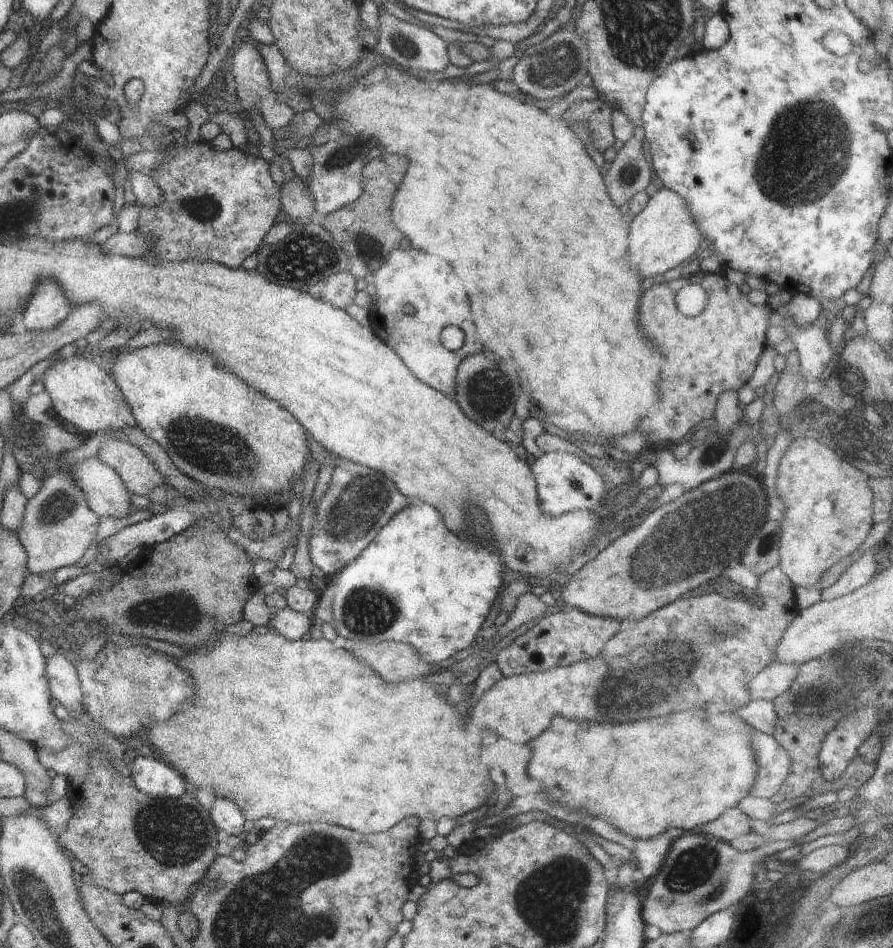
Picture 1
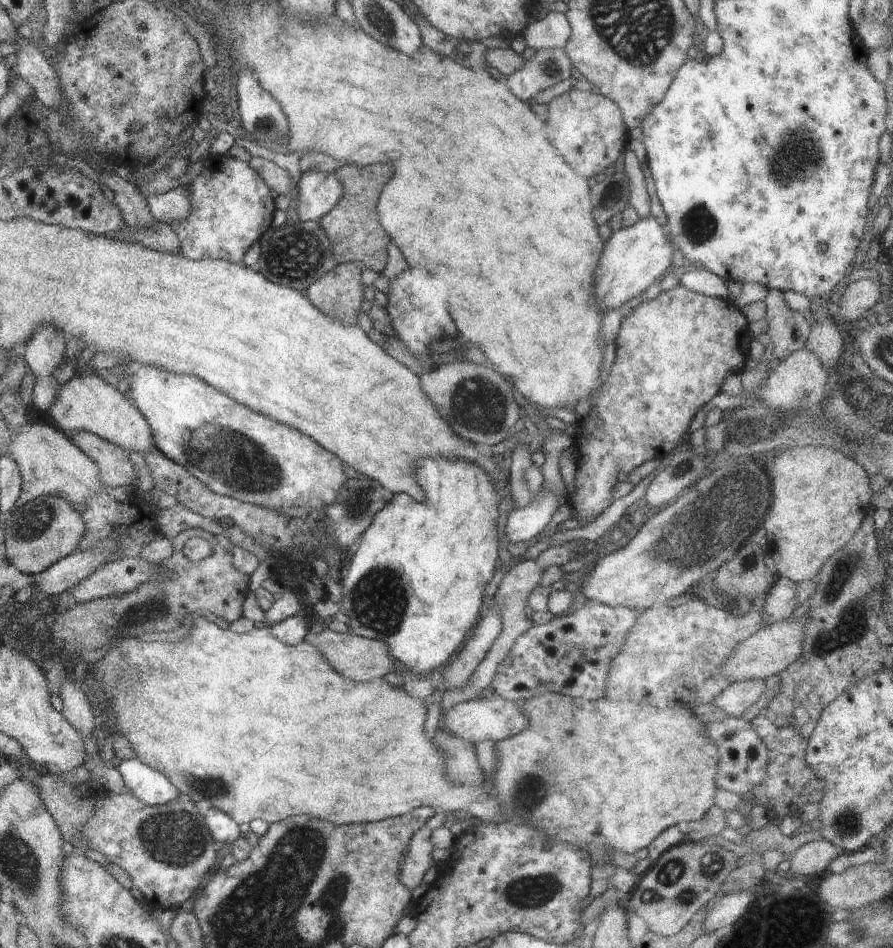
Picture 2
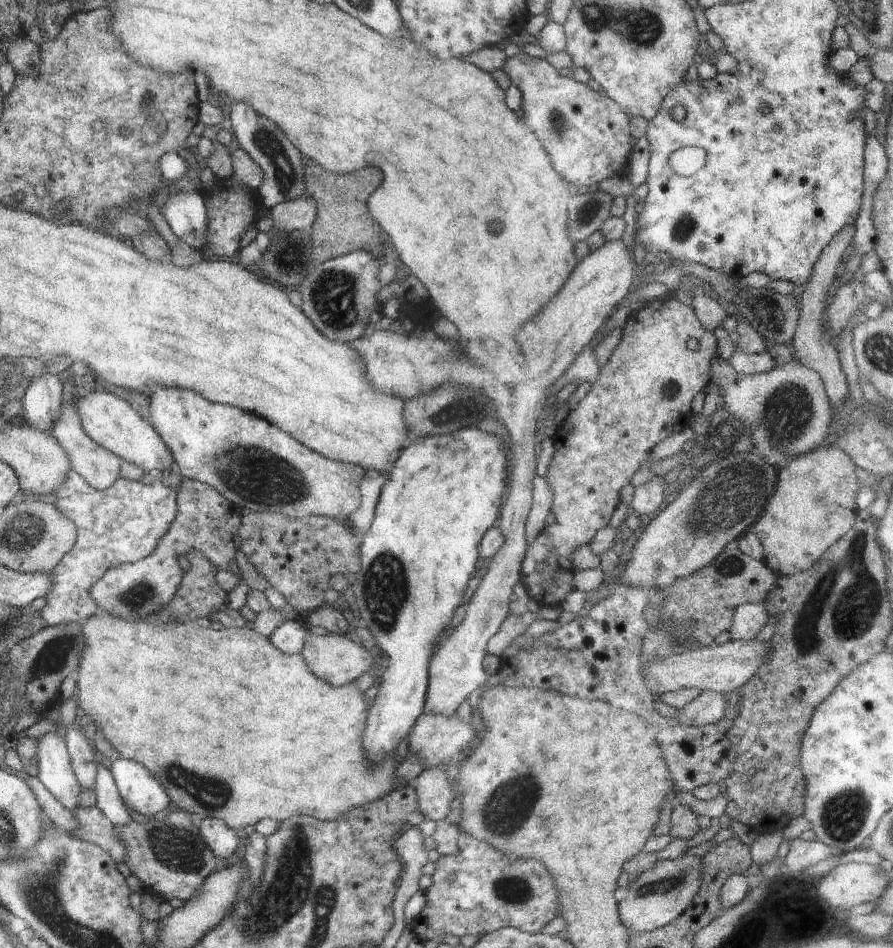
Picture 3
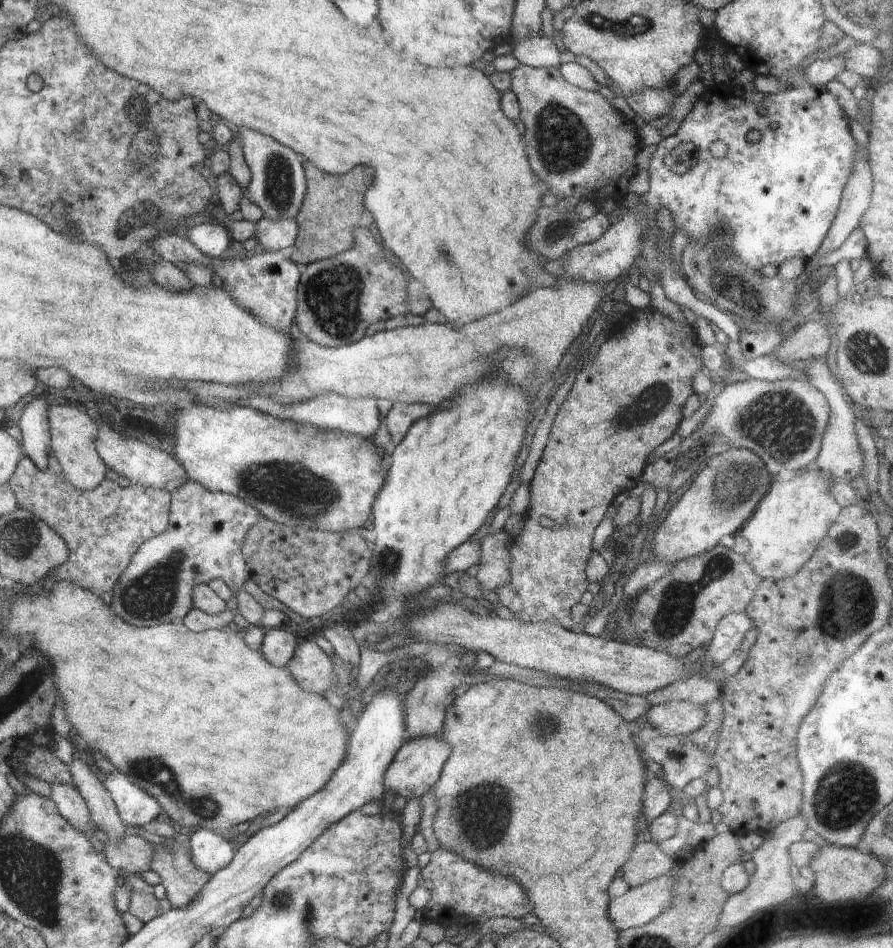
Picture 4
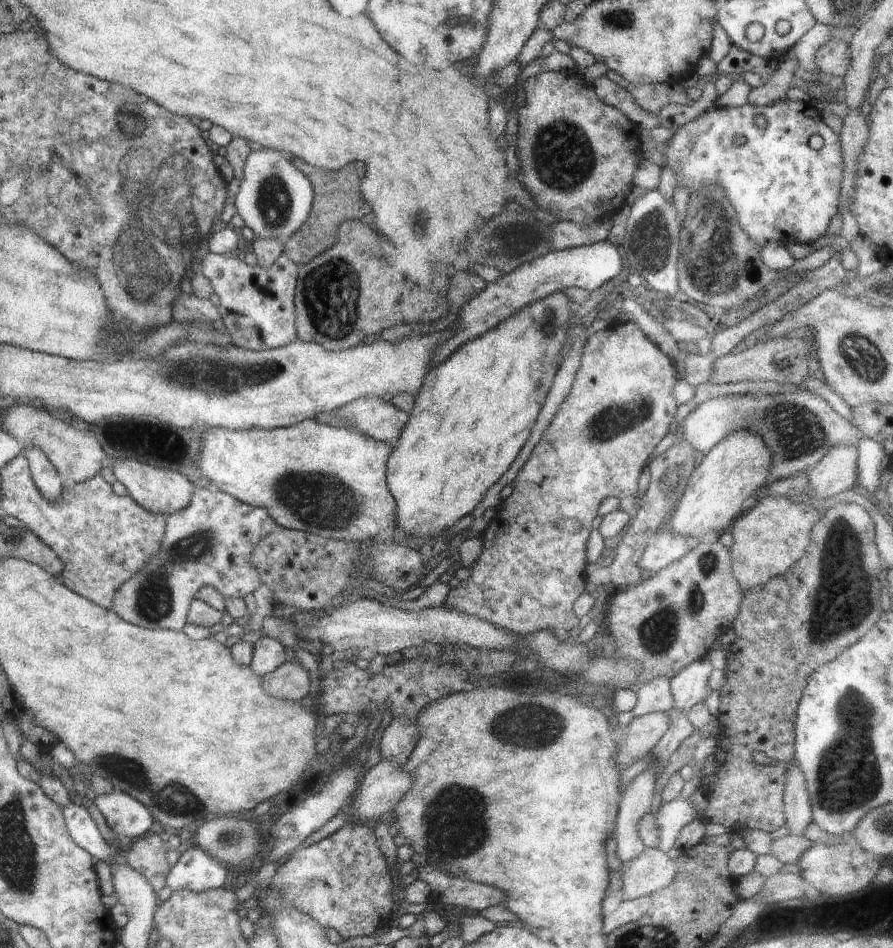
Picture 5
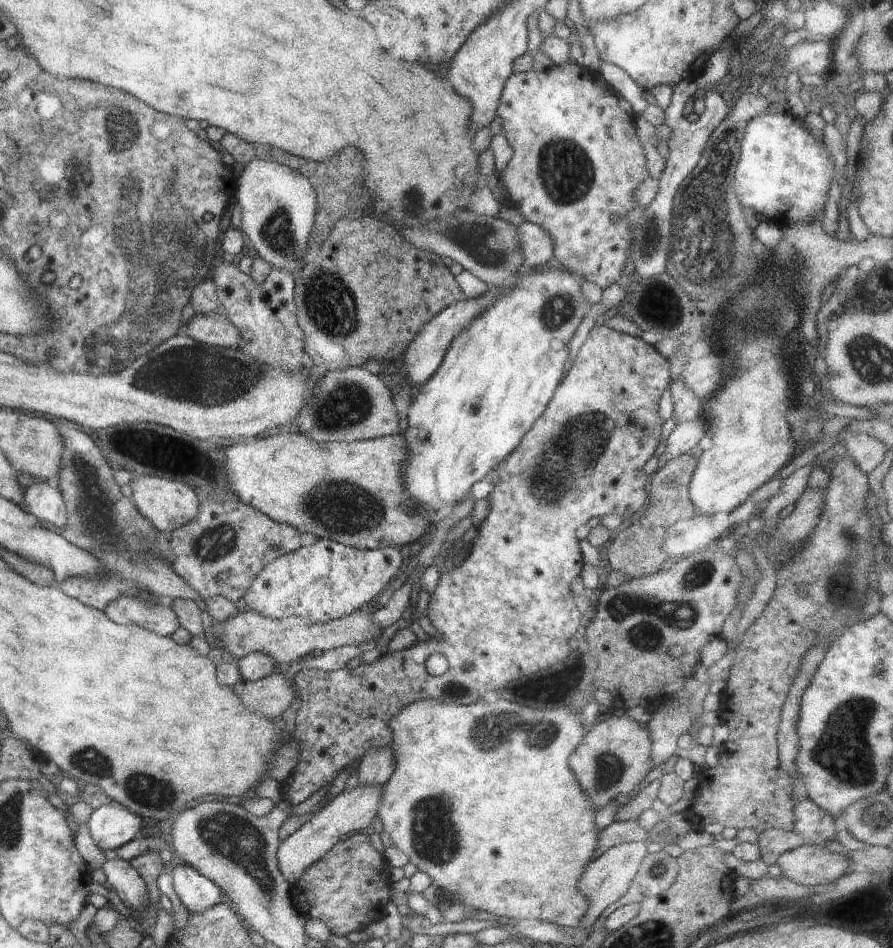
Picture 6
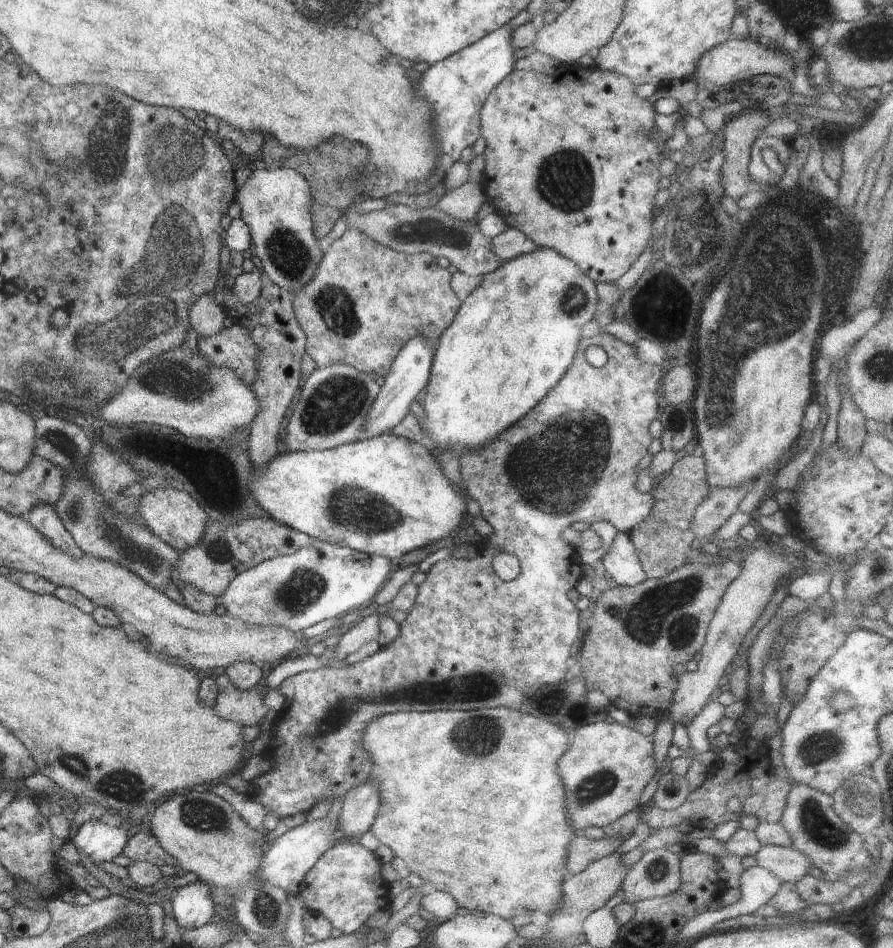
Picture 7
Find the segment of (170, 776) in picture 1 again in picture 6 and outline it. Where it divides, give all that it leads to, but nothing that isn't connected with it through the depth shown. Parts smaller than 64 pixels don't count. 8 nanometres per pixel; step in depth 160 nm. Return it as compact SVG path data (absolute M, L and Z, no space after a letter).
M111 802L106 806L96 808L90 820L88 830L94 844L101 850L115 850L127 845L142 828L140 818L118 802Z

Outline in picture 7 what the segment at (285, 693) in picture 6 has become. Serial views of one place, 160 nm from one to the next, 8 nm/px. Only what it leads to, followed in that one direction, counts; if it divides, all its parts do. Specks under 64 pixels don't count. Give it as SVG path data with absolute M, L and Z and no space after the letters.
M224 670L216 672L215 680L218 684L218 696L213 708L220 718L240 722L244 726L253 726L258 725L269 712L269 708L264 704L264 694L256 688L235 688Z

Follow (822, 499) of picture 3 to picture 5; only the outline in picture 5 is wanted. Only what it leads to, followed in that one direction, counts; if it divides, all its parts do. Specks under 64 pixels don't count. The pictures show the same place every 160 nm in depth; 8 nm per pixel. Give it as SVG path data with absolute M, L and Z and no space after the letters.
M769 496L748 506L732 524L734 544L729 549L734 576L740 588L749 591L785 572L804 556L809 536L821 512L806 502L792 504L788 497Z

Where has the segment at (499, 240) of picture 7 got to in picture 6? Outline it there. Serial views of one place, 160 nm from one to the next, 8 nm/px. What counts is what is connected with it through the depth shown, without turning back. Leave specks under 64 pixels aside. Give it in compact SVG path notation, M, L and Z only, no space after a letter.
M525 221L518 227L518 240L520 240L520 250L524 256L522 269L533 271L539 266L551 263L554 256L554 242L550 234L540 228L538 224Z

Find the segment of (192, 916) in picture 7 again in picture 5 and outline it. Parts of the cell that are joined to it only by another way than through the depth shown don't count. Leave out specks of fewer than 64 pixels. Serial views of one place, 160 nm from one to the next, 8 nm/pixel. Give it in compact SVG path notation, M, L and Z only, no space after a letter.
M196 846L180 855L180 858L169 870L165 886L173 891L188 889L203 893L210 889L222 889L228 885L231 873L222 863L209 857Z

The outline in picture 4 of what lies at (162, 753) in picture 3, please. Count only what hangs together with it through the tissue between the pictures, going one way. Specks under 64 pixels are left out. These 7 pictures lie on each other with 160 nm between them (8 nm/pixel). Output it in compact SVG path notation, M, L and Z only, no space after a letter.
M43 581L39 585L32 586L29 591L22 587L15 587L15 589L18 598L15 603L6 607L3 634L7 638L15 636L20 640L26 636L26 633L31 634L31 646L52 664L51 678L57 692L57 701L60 699L63 702L66 718L72 726L73 737L87 750L100 752L113 764L116 772L125 774L129 780L151 794L163 806L166 816L173 820L173 825L177 828L201 826L219 835L228 836L232 827L246 820L251 821L263 812L274 808L292 810L299 802L323 789L338 765L344 760L352 726L346 728L346 725L341 722L340 712L321 695L301 689L292 678L287 666L276 668L259 650L252 650L245 643L242 632L234 632L231 629L227 632L223 628L219 631L207 630L197 633L189 630L182 621L136 628L126 624L124 619L115 613L112 606L105 603L99 595L68 581L56 581L49 589L44 588Z

